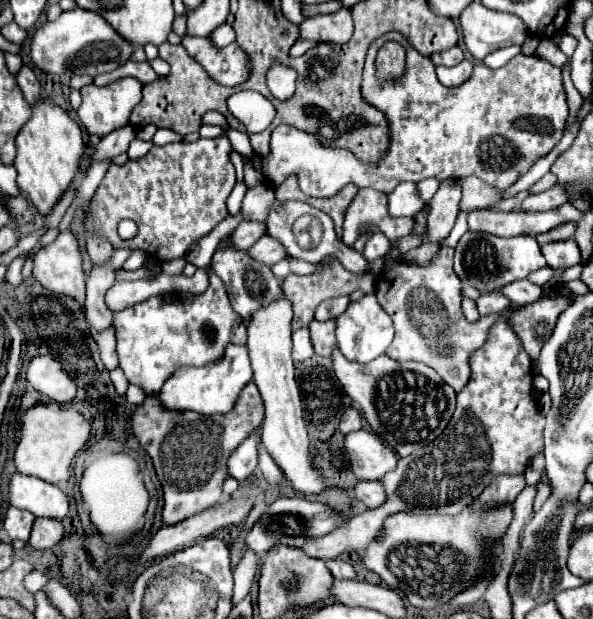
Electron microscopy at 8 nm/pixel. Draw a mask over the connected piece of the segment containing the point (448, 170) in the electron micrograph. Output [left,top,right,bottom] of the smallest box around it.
[260,31,568,197]

